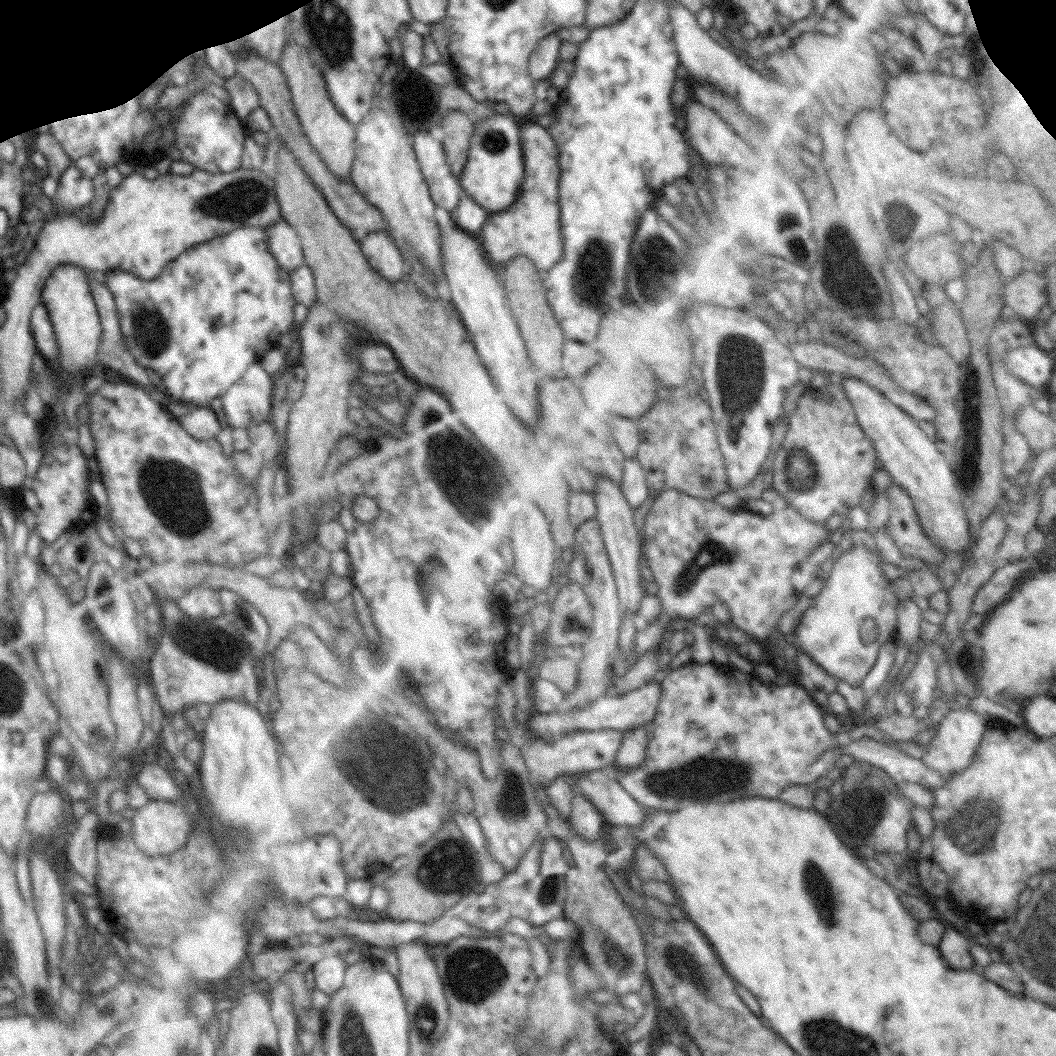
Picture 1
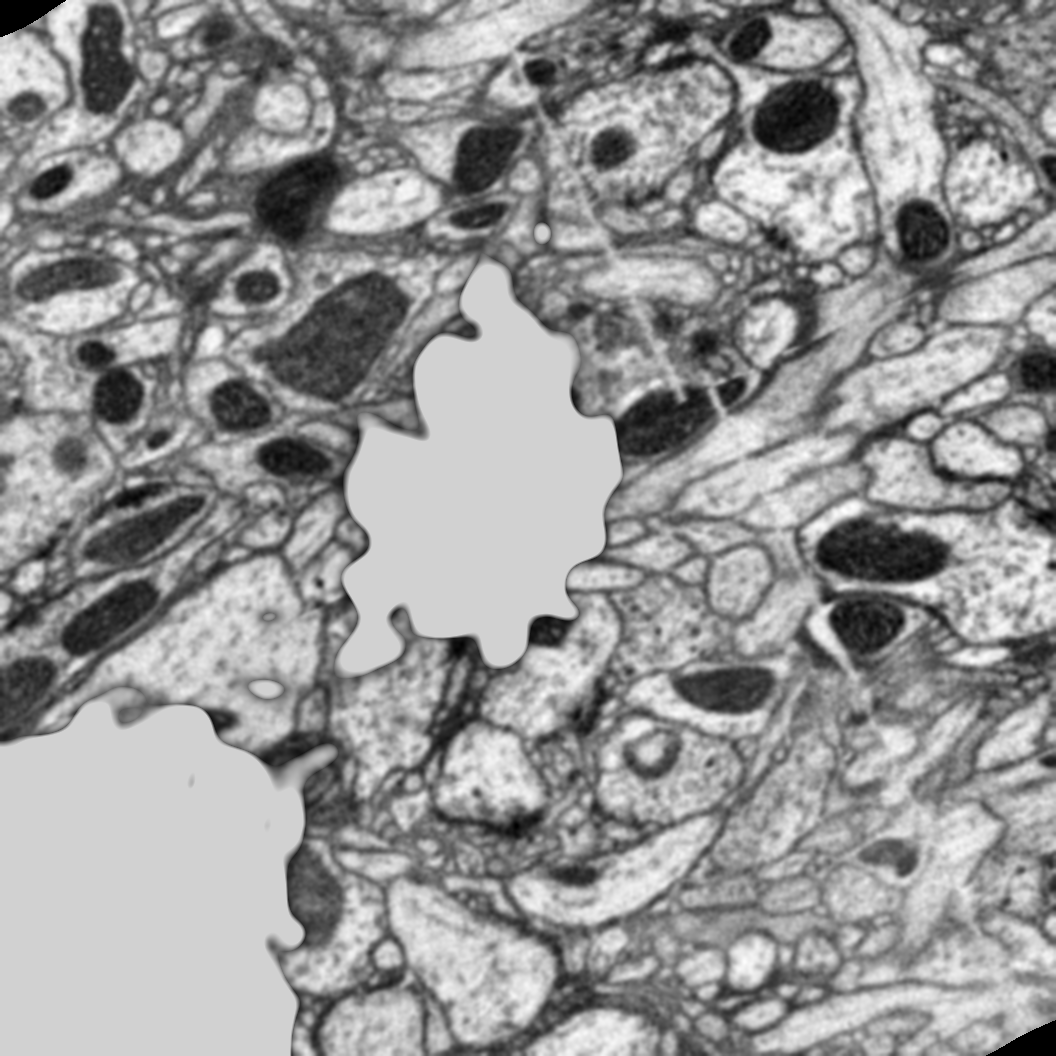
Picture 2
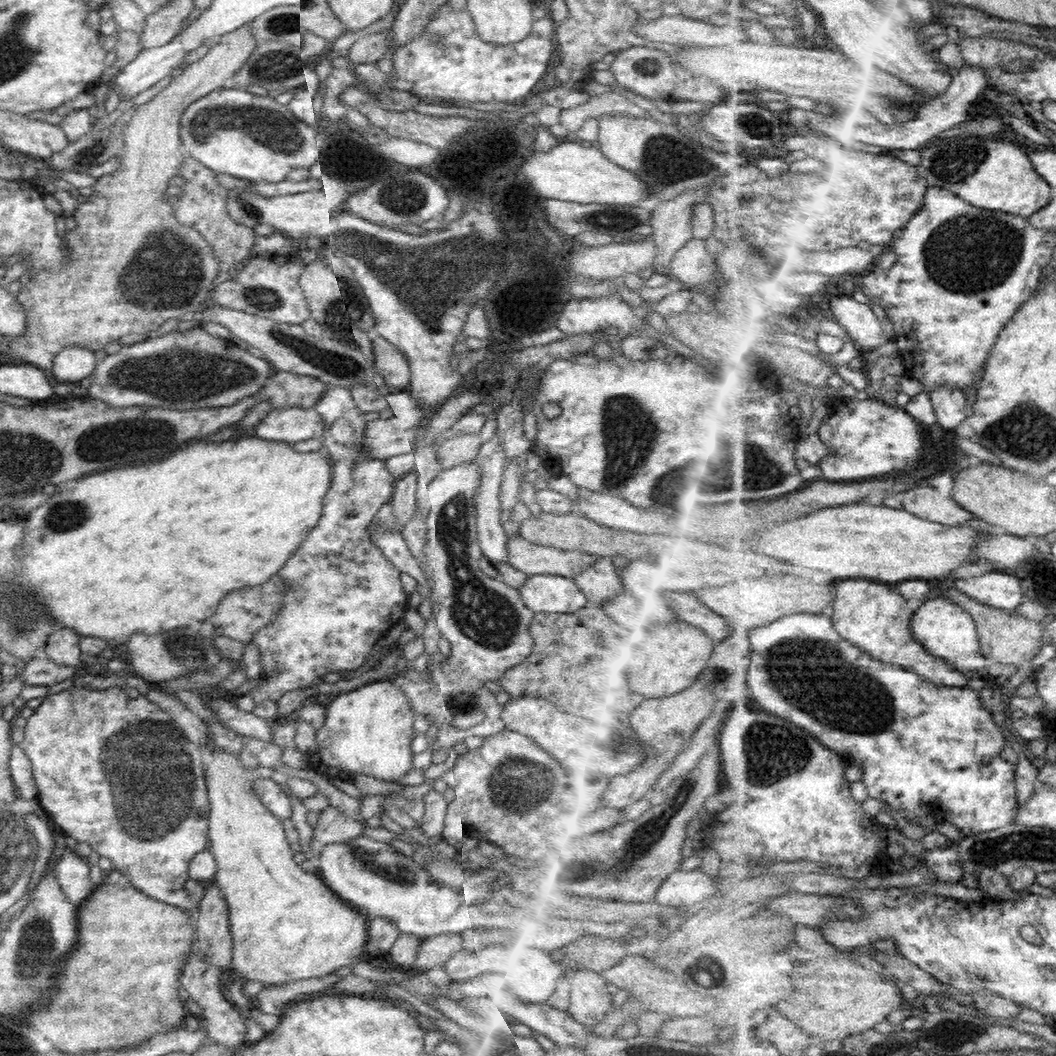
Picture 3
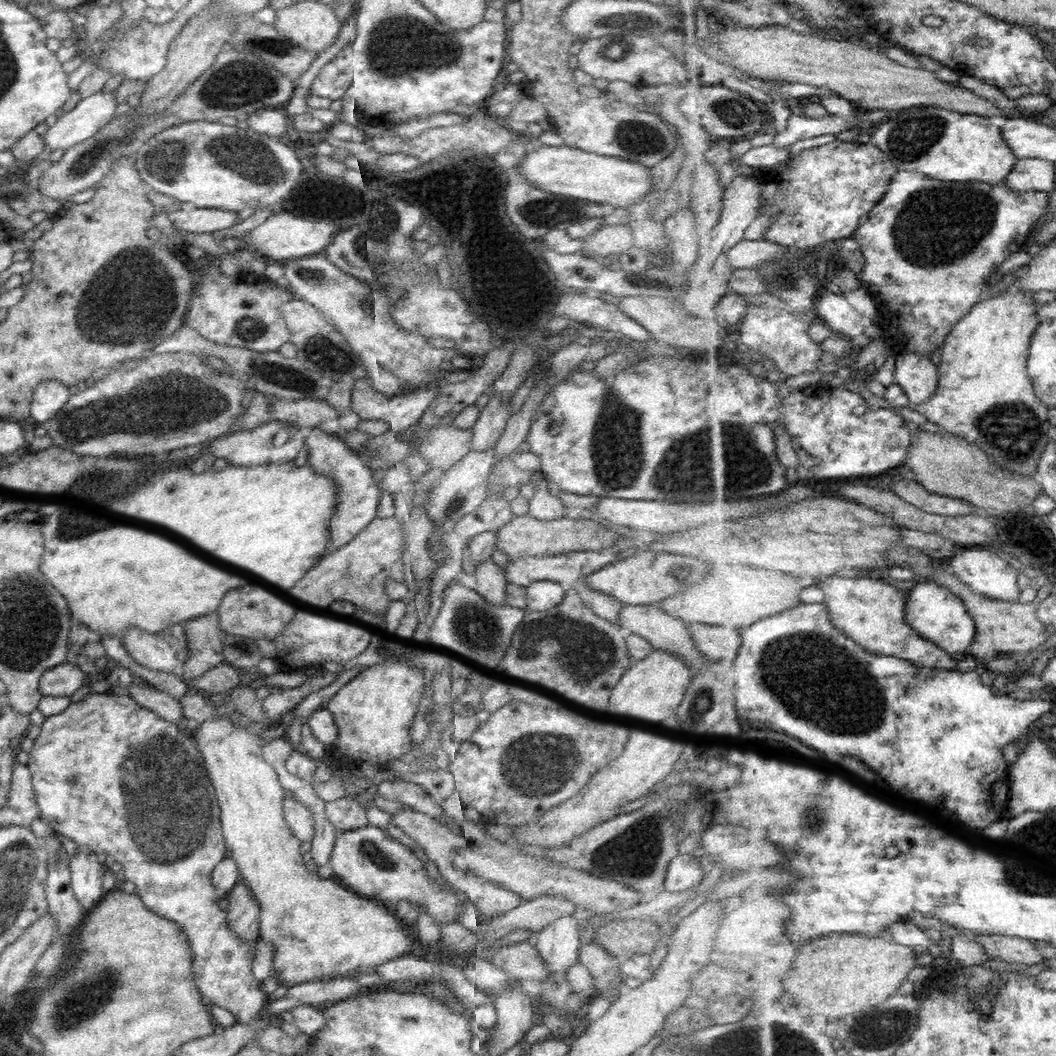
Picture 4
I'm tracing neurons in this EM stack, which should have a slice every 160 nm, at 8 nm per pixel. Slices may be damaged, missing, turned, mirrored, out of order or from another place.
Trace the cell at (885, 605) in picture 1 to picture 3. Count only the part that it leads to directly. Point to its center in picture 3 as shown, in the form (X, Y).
(368, 730)

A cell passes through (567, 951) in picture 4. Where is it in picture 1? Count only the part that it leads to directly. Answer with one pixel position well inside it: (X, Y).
(1034, 365)

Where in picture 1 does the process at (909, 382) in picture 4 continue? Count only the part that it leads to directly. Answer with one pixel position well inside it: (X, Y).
(283, 239)

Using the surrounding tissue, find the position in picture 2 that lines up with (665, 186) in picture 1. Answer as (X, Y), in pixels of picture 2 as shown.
(949, 628)

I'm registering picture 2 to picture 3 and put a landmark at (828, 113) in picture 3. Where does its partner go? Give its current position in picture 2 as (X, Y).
(605, 31)

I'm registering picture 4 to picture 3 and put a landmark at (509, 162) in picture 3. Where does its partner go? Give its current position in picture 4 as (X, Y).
(473, 161)

